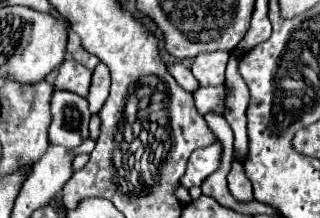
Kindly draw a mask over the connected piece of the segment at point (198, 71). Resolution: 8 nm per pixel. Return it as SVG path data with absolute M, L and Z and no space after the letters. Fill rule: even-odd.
M226 51L200 53L192 63L192 75L200 81L200 85L220 85L224 81L228 59L230 53Z

